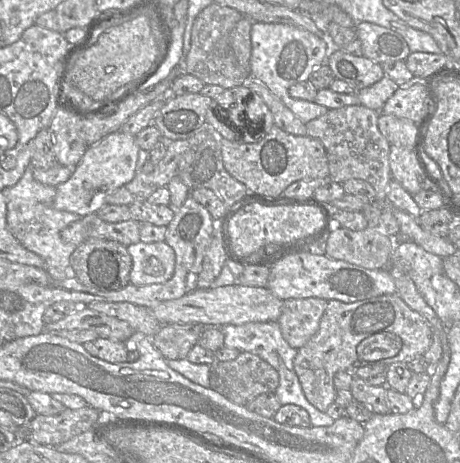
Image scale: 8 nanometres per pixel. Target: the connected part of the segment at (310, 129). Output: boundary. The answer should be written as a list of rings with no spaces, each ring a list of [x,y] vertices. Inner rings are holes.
[[[361,104],[329,109],[325,114],[306,123],[307,135],[323,144],[332,182],[343,183],[349,179],[362,179],[373,186],[376,196],[364,206],[362,213],[368,227],[379,228],[382,211],[388,207],[387,186],[392,178],[389,165],[390,144],[378,128],[380,111]]]

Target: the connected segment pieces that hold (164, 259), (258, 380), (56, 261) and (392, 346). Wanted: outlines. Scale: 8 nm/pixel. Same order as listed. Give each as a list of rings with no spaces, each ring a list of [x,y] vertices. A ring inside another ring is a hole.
[[[165,241],[138,242],[127,247],[132,257],[130,282],[135,286],[168,281],[175,269],[175,252]]]
[[[241,352],[234,360],[216,361],[212,365],[210,388],[238,405],[247,406],[261,394],[274,393],[278,385],[278,372],[250,352]]]
[[[30,164],[22,178],[15,185],[3,190],[2,193],[6,197],[6,220],[12,235],[24,248],[44,259],[46,262],[45,271],[55,282],[60,282],[67,277],[73,277],[70,256],[77,246],[64,242],[60,237],[60,232],[71,223],[78,221],[81,216],[76,213],[58,210],[53,206],[56,188],[36,181]]]
[[[398,293],[386,294],[368,299],[344,303],[330,300],[321,317],[318,331],[297,351],[294,359],[294,370],[307,400],[319,411],[326,413],[329,406],[335,403],[336,389],[334,375],[339,371],[355,372],[367,365],[386,365],[395,362],[407,362],[414,356],[423,355],[431,346],[433,330],[428,321],[418,312],[411,309]]]

